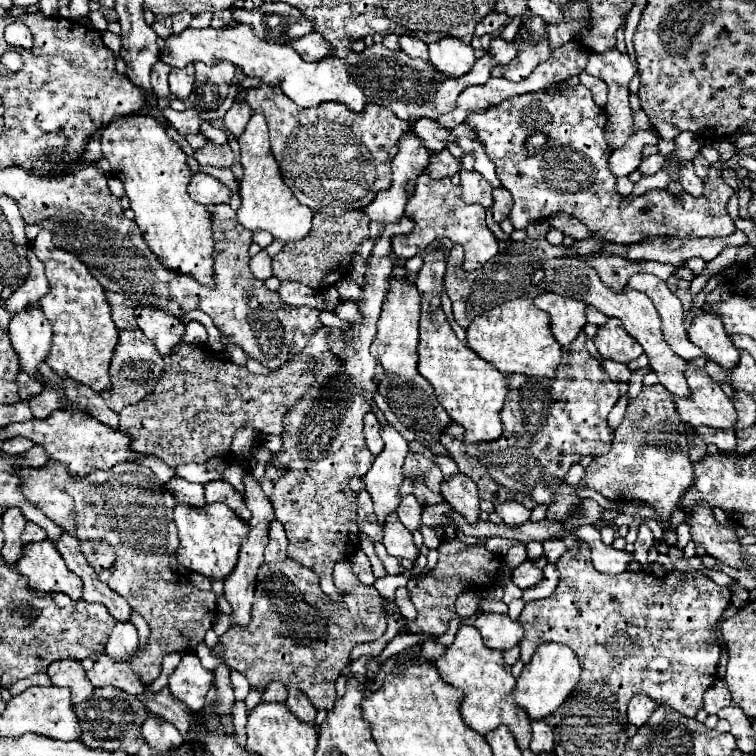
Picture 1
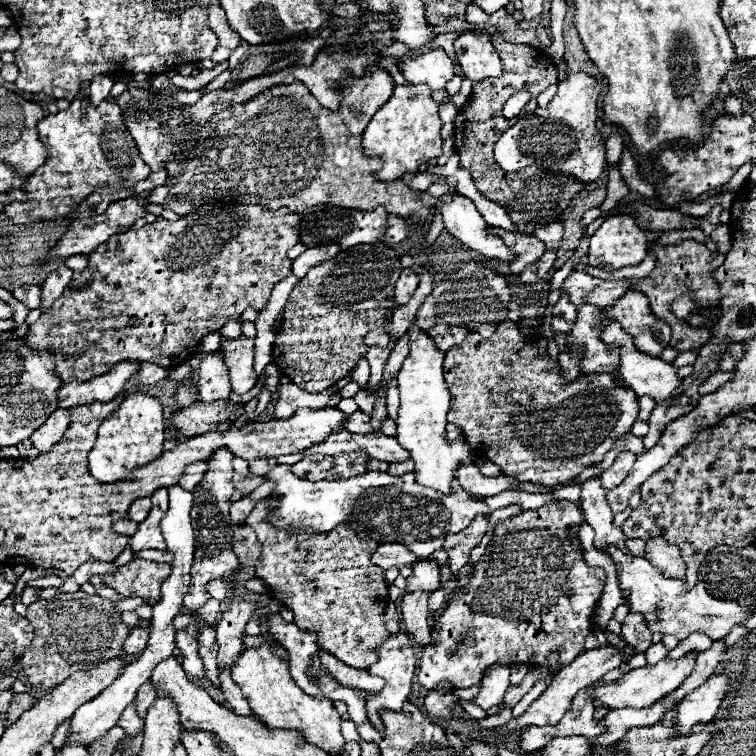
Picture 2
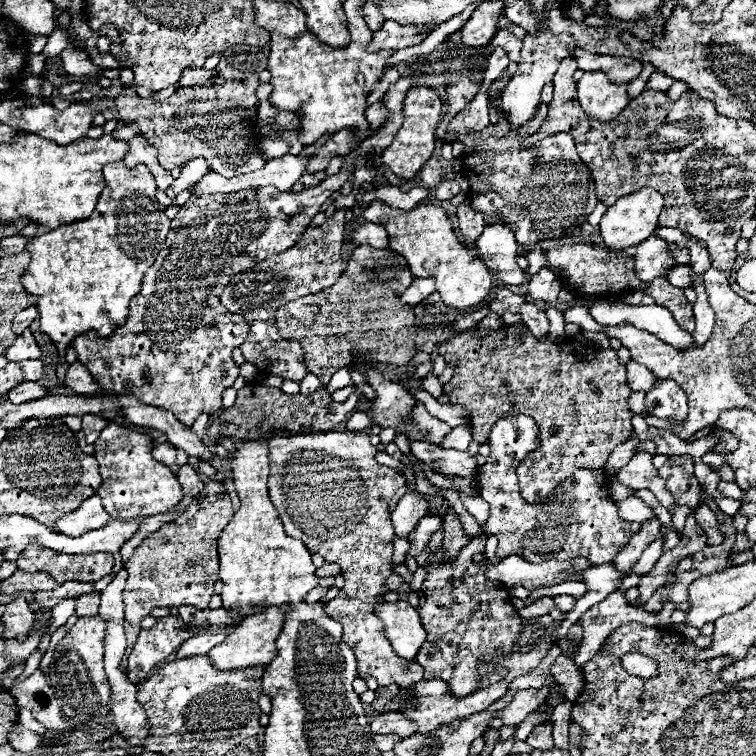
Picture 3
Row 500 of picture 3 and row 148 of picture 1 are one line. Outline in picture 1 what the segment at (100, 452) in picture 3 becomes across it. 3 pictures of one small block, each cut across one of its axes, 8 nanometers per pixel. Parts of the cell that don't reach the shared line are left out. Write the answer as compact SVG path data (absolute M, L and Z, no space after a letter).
M120 116L112 120L102 134L102 152L104 158L112 164L112 176L124 184L124 192L134 210L134 222L140 228L140 234L148 248L160 258L160 262L180 274L196 278L204 286L214 284L214 240L212 240L212 214L206 206L196 204L188 196L188 184L192 180L192 170L186 164L186 154L180 146L168 138L166 126L156 122L152 116Z

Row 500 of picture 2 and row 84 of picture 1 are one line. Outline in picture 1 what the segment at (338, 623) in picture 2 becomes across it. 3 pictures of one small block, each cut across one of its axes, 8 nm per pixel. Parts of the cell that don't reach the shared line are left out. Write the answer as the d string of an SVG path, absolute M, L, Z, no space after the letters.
M268 84L250 88L246 102L254 112L266 116L272 154L280 164L282 178L298 202L310 210L332 216L362 210L378 192L390 188L392 170L388 150L410 128L392 110L368 104L364 112L352 112L340 102L324 102L314 110L306 110L292 104L284 92Z

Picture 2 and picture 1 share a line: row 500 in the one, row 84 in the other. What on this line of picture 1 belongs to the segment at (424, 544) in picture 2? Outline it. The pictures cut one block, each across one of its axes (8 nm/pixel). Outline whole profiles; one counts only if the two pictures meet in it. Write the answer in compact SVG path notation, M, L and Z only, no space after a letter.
M234 24L226 28L186 28L182 34L170 34L166 48L160 50L160 60L172 68L184 68L192 62L214 64L214 60L228 60L242 69L246 76L256 76L264 84L280 86L282 92L302 108L316 108L322 102L342 102L350 110L360 112L366 104L380 104L390 108L398 118L416 122L420 118L436 120L444 112L456 108L456 98L468 86L486 84L490 72L498 64L508 64L518 56L518 48L512 42L496 36L486 50L486 56L476 60L472 70L464 76L450 78L440 76L432 62L412 58L404 50L388 50L384 44L366 46L362 54L350 52L348 58L330 56L318 62L304 62L298 52L290 46L268 44L260 40L247 24Z

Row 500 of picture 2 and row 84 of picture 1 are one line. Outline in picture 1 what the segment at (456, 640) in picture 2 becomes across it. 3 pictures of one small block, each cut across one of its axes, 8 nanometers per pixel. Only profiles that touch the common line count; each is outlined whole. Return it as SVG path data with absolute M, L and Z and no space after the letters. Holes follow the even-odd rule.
M560 82L532 94L508 98L482 114L470 114L466 122L486 146L488 158L496 164L498 180L514 198L510 210L514 228L526 228L530 220L564 212L578 218L592 236L616 244L636 244L650 236L702 238L736 232L726 210L734 190L718 176L724 168L722 162L710 168L704 192L698 198L688 192L674 196L666 188L648 190L642 196L620 196L616 192L616 176L608 168L612 148L604 140L606 114L594 104L592 92L582 84L568 86ZM536 132L548 136L548 146L544 152L528 154L526 138Z

